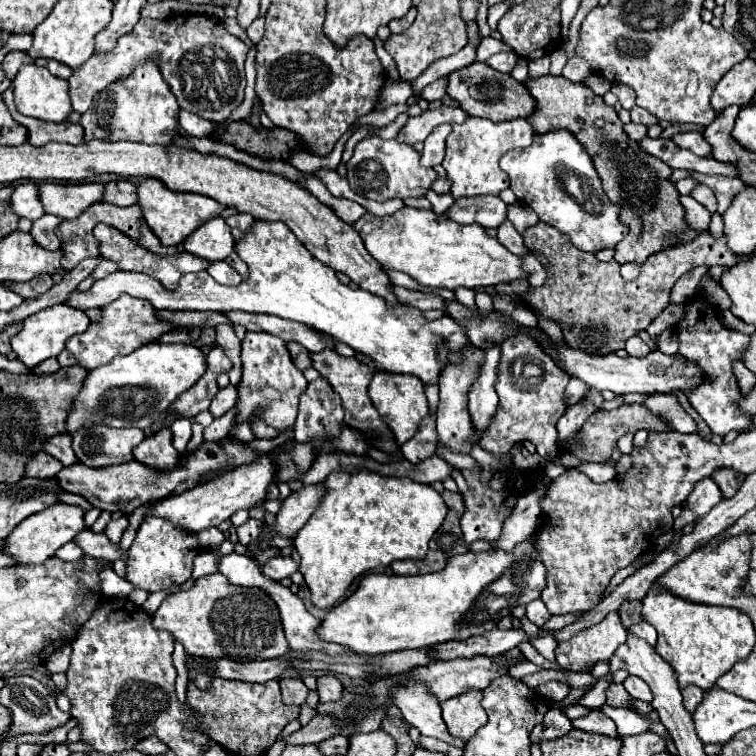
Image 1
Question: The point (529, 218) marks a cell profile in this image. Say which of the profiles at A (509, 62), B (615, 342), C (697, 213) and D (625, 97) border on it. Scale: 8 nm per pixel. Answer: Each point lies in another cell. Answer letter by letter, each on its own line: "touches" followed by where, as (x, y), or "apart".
A: apart
B: touches (530, 226)
C: apart
D: apart

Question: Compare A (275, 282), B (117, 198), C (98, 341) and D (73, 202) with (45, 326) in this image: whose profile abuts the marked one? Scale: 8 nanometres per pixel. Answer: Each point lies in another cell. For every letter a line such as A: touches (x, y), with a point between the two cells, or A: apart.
A: touches (74, 307)
B: apart
C: touches (76, 334)
D: apart

